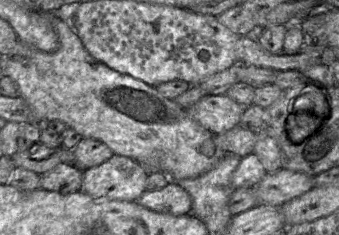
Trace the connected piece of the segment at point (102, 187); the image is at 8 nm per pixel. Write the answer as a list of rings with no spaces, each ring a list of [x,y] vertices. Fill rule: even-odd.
[[[113,154],[102,164],[83,171],[81,190],[94,198],[137,201],[146,191],[148,175],[138,161]]]

